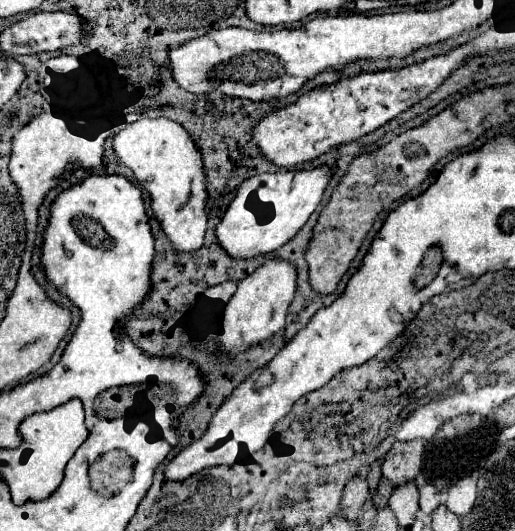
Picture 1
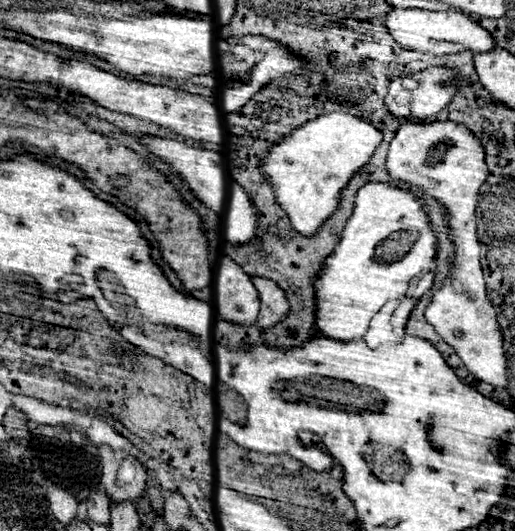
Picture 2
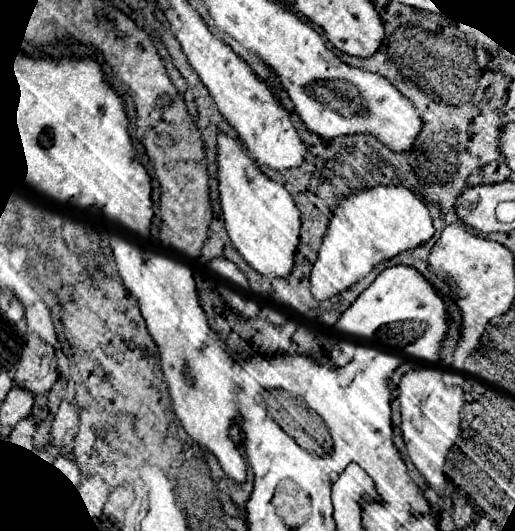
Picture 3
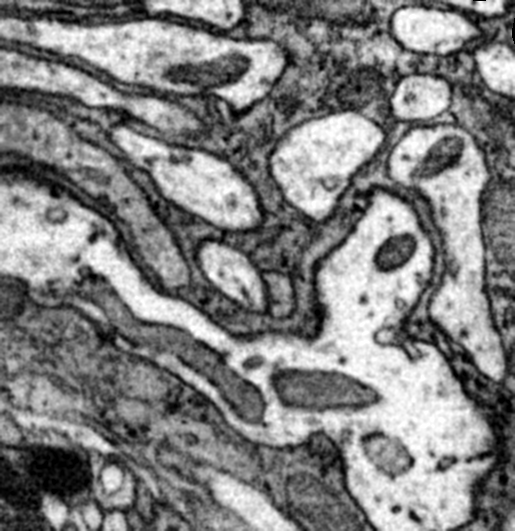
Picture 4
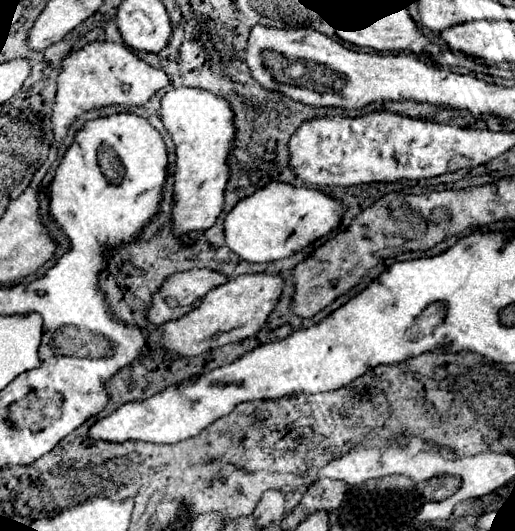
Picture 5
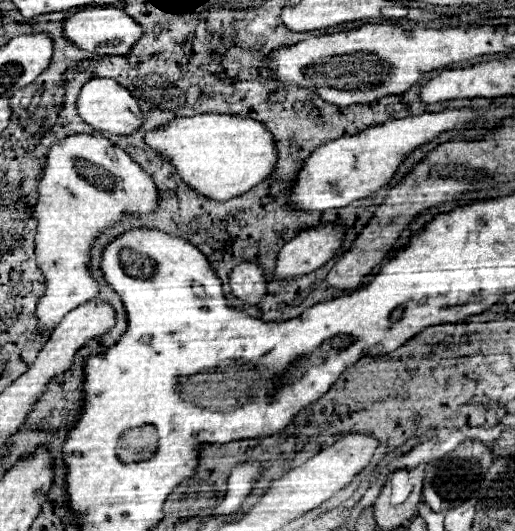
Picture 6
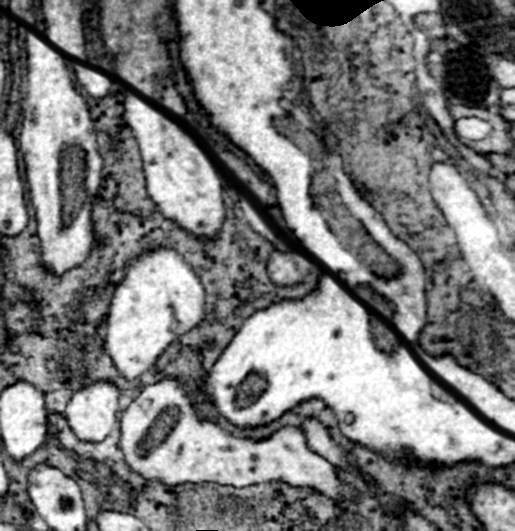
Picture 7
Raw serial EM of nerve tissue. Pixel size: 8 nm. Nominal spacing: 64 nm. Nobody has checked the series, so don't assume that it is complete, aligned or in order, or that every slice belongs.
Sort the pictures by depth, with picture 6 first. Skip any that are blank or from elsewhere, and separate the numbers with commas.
6, 7, 4, 2, 3, 1, 5

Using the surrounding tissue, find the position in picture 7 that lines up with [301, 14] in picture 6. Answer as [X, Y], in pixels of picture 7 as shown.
[11, 209]

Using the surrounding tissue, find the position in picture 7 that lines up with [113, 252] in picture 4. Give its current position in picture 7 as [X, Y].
[236, 133]

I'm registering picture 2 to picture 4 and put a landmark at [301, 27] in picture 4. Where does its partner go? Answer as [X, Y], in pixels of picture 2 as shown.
[283, 28]

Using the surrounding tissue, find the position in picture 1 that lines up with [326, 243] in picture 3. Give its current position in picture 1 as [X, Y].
[208, 197]

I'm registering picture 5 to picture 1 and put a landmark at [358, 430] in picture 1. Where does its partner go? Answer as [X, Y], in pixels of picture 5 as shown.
[291, 456]

